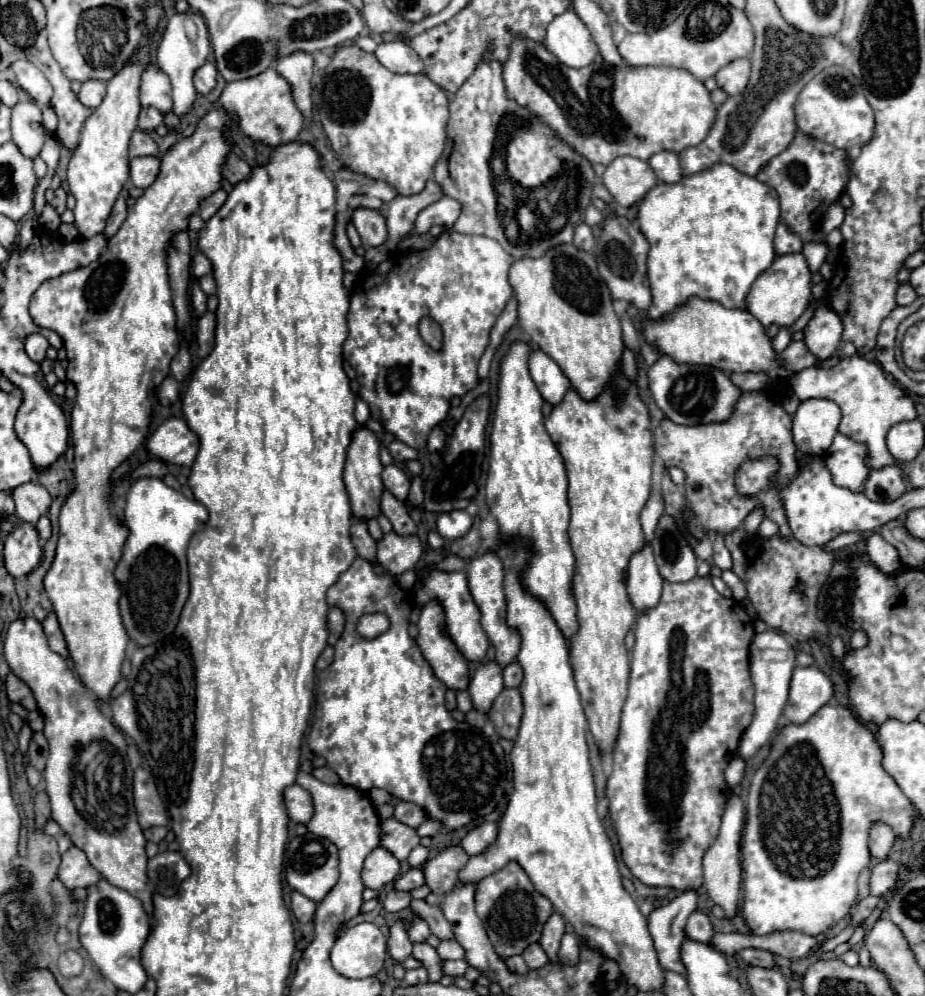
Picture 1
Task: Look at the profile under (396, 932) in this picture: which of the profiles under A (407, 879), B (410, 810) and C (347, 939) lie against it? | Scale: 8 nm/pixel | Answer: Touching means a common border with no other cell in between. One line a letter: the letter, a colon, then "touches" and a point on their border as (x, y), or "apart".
A: apart
B: apart
C: touches (386, 946)

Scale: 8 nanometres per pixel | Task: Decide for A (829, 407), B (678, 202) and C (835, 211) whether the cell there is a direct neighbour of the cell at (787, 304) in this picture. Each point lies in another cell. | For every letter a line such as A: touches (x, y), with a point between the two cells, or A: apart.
A: apart
B: touches (756, 280)
C: apart

